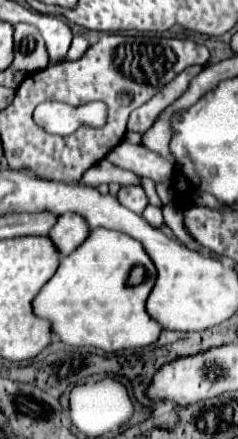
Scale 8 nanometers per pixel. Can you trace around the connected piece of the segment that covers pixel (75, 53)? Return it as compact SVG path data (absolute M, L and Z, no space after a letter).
M83 35L73 37L73 45L71 45L69 53L67 53L67 59L79 59L87 51L87 47L89 47L89 41Z

